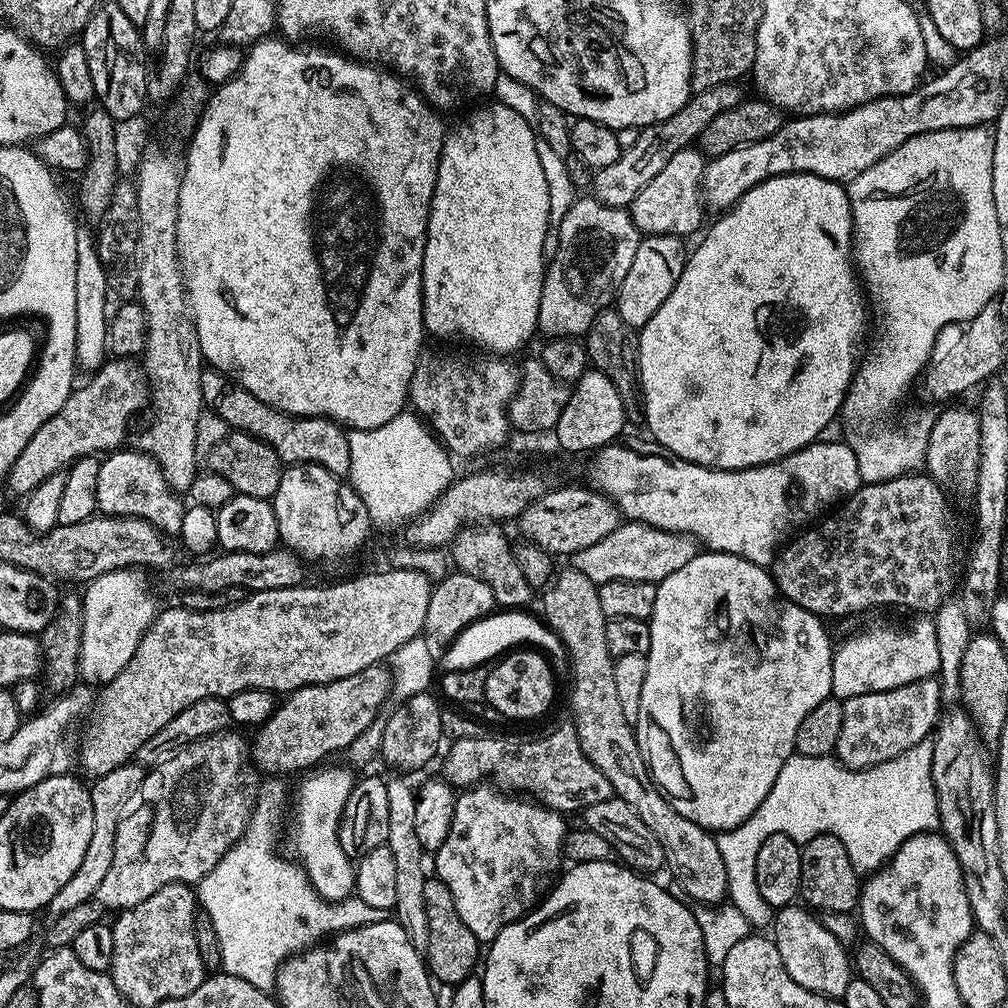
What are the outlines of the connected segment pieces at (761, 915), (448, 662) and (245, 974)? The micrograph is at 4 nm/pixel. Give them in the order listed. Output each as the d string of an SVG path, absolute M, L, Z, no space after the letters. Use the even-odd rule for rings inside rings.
M926 739L918 742L918 746L910 746L898 758L890 758L890 762L882 762L873 768L862 768L853 770L845 768L839 760L832 756L822 758L810 758L793 754L778 770L778 778L774 778L774 786L770 786L770 794L738 826L735 830L726 830L716 836L718 850L722 853L722 862L726 862L726 882L731 899L744 915L745 921L752 924L753 929L764 930L774 920L774 909L766 903L759 905L760 912L752 908L752 903L760 900L756 889L756 877L754 875L754 861L758 858L760 844L770 838L770 834L786 834L795 844L806 845L816 836L833 836L846 846L850 854L850 862L854 866L857 876L864 878L873 872L880 871L887 865L894 853L900 849L902 844L914 838L914 834L922 834L940 828L940 811L938 810L938 798L936 797L936 786L932 781L932 740Z
M500 610L489 613L480 620L476 620L466 627L453 639L438 664L444 672L462 670L470 666L489 663L501 657L508 651L521 646L531 646L545 653L549 659L553 673L562 676L569 671L570 665L567 659L567 652L564 644L556 636L555 632L548 627L539 617L534 618L524 610Z
M268 778L259 785L256 806L246 830L230 850L202 878L198 885L198 904L205 914L214 922L214 934L218 934L220 947L220 968L234 978L242 978L242 982L250 982L258 990L271 993L276 986L276 976L285 960L298 956L301 952L327 941L338 932L351 928L361 928L364 924L373 924L385 919L386 913L374 910L374 906L366 906L362 898L350 895L345 900L329 902L324 900L308 880L308 875L299 863L291 859L279 860L276 857L276 819L283 814L290 800L290 792L284 789L285 781L280 778Z

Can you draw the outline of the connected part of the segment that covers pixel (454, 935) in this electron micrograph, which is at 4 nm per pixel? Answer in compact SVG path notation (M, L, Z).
M429 878L422 893L426 902L426 926L428 927L428 947L426 949L426 967L433 981L440 984L461 984L468 976L477 971L482 956L482 944L470 934L466 922L458 918L458 909L454 906L454 897L446 882Z

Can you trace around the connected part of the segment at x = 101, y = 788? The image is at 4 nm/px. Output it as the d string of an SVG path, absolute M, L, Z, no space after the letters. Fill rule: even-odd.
M129 762L118 770L110 770L110 774L95 777L93 784L96 785L91 785L90 788L94 802L94 834L86 846L86 854L82 857L78 870L70 874L66 886L62 886L62 890L58 890L58 894L54 894L54 898L48 903L49 913L59 914L66 910L74 910L74 906L82 906L95 897L98 886L102 886L102 878L106 878L106 873L110 870L110 862L114 862L114 842L122 813L125 811L124 803L132 795L135 797L139 793L145 775L145 769L139 763Z

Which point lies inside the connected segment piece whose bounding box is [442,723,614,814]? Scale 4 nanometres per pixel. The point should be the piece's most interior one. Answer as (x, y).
(553, 770)

